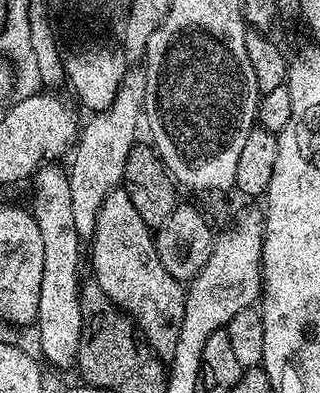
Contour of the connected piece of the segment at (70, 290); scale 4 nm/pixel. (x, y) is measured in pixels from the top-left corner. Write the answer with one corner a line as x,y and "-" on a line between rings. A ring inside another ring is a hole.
47,162
34,173
34,205
32,211
36,218
36,226
40,226
40,238
44,241
44,275
40,278
40,310
36,321
38,328
38,344
42,347
41,359
54,368
75,367
80,350
80,334
82,333
82,297
80,295
80,279
78,280
78,262
80,260
80,237
76,234
76,218
72,214
72,190
70,177
65,167
57,168
54,162

